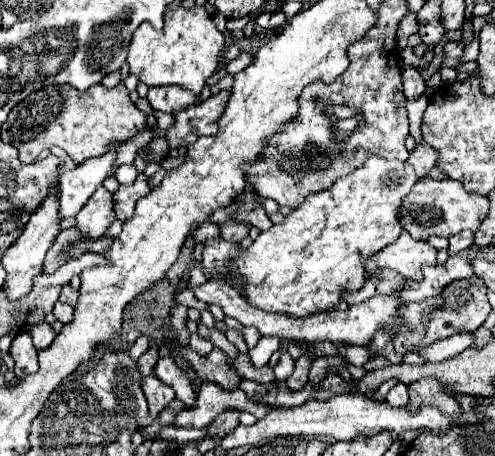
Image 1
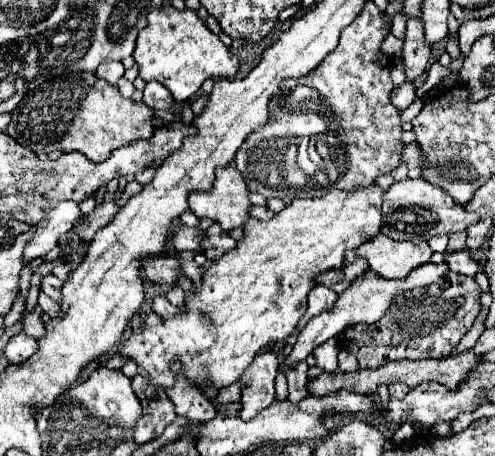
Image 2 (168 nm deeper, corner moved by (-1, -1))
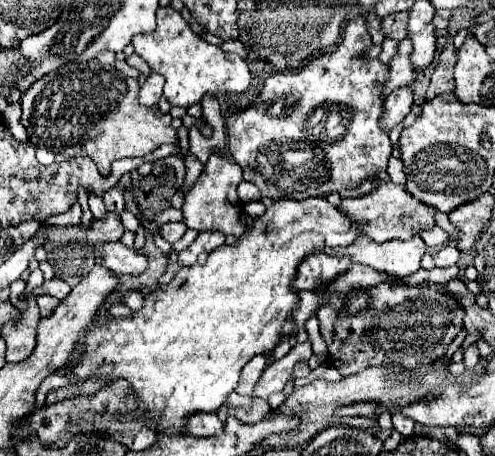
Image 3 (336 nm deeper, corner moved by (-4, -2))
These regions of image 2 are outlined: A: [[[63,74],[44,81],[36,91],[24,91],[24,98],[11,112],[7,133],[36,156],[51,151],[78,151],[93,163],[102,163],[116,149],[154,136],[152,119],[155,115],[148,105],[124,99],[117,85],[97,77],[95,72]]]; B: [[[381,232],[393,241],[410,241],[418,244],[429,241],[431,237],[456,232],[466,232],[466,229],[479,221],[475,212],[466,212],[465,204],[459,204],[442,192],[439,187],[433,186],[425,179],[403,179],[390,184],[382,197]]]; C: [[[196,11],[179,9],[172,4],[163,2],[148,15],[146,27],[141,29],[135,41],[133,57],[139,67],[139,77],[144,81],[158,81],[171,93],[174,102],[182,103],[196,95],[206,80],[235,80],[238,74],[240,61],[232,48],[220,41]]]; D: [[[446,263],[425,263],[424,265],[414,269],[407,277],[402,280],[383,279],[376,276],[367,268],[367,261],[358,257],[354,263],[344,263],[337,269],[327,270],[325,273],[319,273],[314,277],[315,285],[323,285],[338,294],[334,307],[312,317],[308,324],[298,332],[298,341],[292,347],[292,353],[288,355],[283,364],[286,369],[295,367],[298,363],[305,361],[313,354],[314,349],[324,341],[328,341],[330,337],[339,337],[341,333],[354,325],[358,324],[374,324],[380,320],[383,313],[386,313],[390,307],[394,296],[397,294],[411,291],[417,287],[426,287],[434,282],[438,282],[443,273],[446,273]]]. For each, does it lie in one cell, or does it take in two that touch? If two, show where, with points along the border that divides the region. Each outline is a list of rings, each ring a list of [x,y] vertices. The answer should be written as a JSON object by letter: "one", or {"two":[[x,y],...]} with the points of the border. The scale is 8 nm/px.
{"A":"one","B":"one","C":"one","D":{"two":[[369,270],[362,271],[338,294]]}}

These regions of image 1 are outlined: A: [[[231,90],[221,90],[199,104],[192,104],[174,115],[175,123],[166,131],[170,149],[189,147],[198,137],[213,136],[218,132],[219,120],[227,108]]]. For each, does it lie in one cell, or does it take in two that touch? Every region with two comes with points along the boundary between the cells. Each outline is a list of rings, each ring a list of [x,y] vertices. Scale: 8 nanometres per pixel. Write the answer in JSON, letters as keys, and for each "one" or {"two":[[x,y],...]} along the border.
{"A":"one"}

